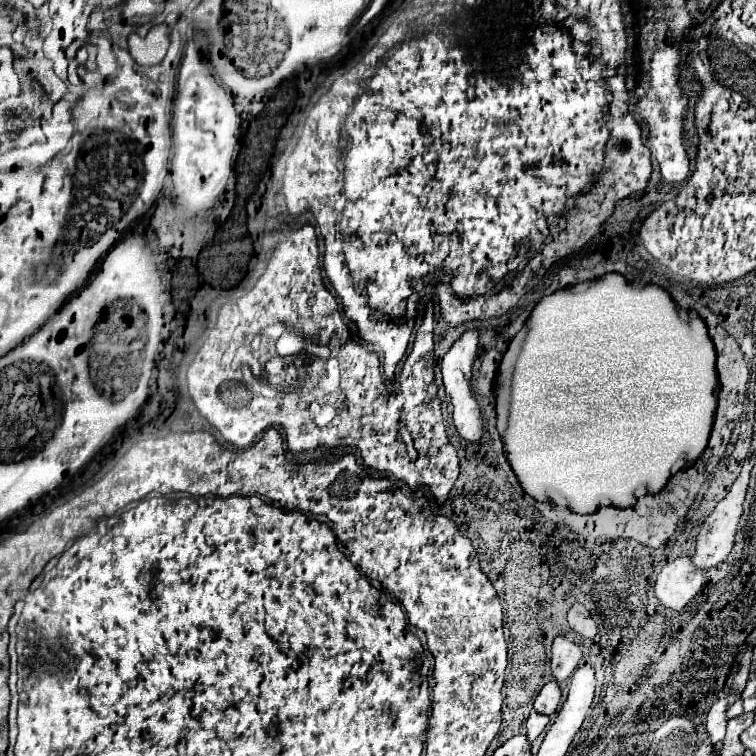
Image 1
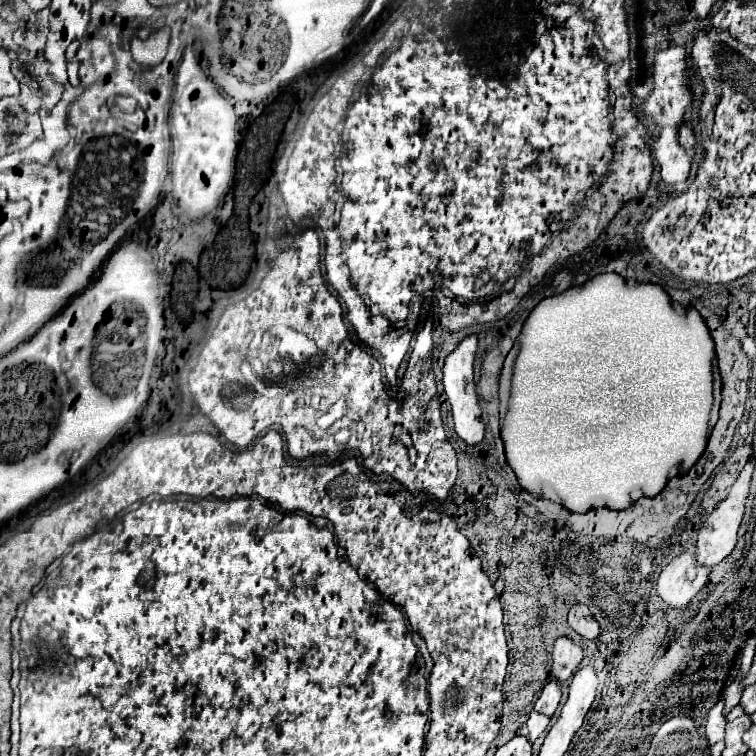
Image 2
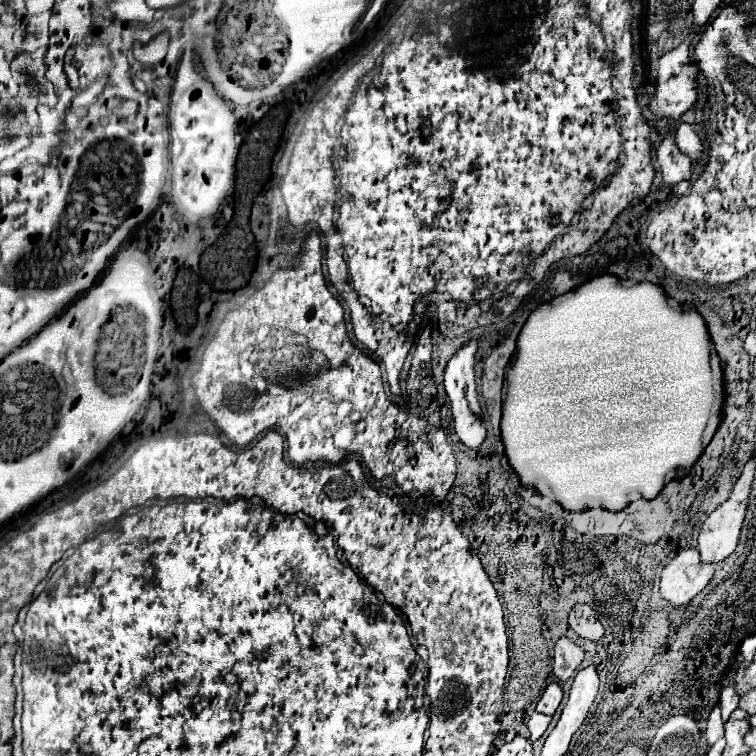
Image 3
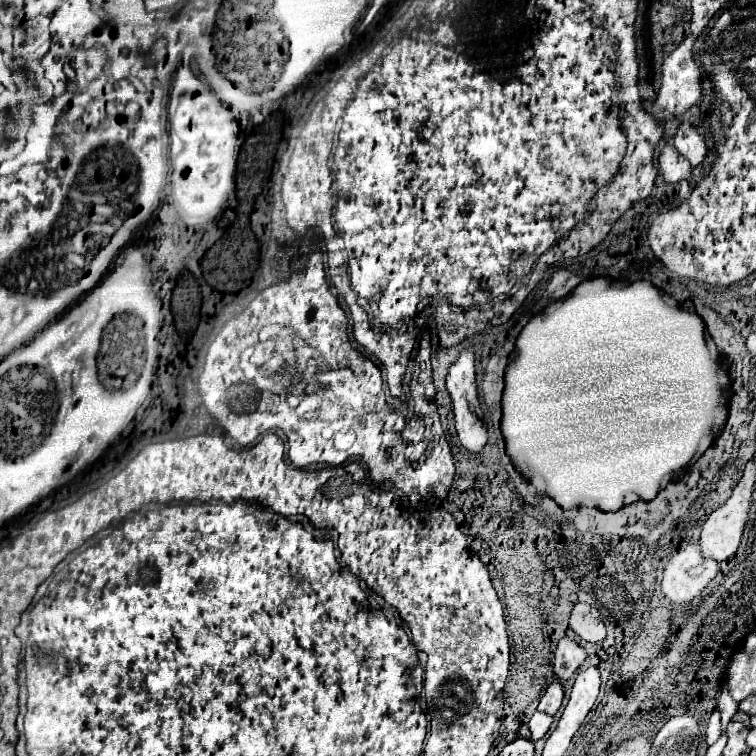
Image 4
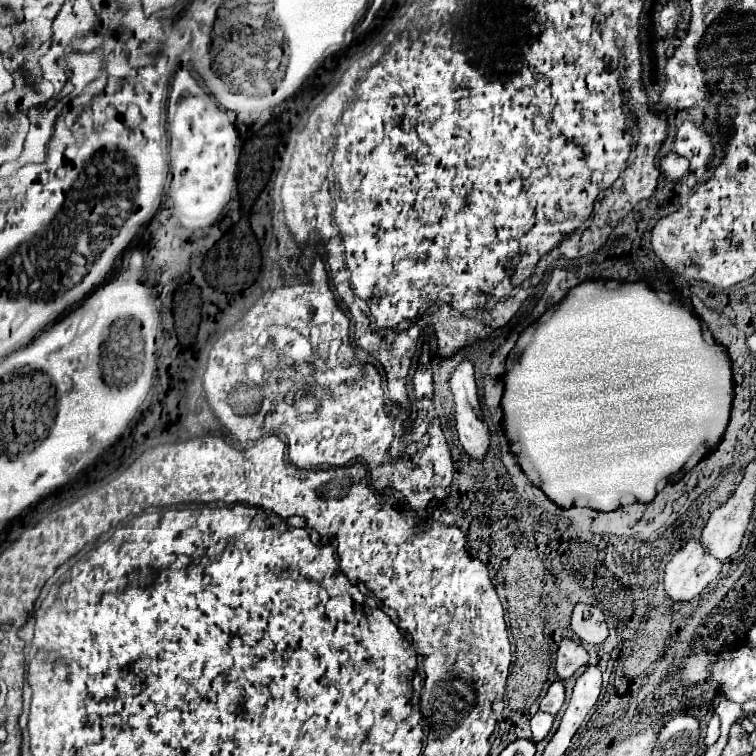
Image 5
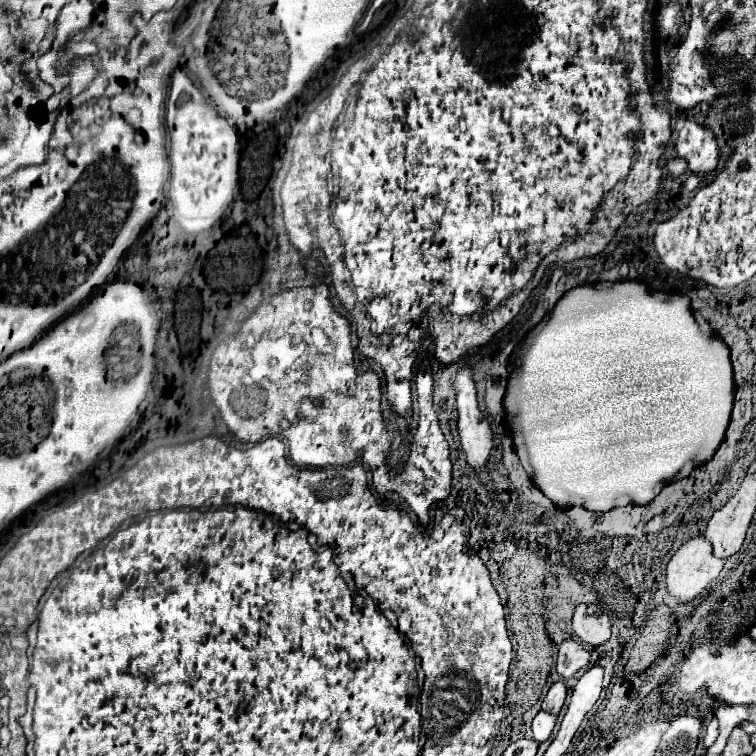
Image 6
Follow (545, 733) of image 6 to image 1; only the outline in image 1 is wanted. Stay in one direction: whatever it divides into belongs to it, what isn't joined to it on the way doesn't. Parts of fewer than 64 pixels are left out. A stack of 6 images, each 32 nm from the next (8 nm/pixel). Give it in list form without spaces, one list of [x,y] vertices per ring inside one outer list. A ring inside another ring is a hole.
[[[530,712],[530,716],[528,716],[528,720],[526,720],[526,728],[528,728],[528,740],[530,742],[534,742],[538,736],[540,736],[540,732],[546,728],[546,724],[548,724],[548,716],[546,714],[538,714],[538,712]]]

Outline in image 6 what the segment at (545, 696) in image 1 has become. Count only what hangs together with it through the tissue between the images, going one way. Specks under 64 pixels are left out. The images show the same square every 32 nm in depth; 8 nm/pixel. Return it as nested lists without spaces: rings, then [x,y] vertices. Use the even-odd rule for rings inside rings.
[[[554,682],[546,694],[546,698],[542,700],[542,710],[550,712],[550,714],[558,714],[562,704],[566,698],[566,686],[564,682]]]

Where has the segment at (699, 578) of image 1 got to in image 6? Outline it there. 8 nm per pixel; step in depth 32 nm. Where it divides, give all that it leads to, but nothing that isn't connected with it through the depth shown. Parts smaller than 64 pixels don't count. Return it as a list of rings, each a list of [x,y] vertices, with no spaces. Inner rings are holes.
[[[700,536],[678,548],[666,566],[666,588],[674,598],[692,600],[718,578],[724,560],[712,556],[710,544]]]

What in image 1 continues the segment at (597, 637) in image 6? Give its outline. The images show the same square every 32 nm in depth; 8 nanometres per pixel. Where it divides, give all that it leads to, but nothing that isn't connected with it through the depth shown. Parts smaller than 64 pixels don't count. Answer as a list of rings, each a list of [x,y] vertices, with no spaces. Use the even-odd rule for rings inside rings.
[[[574,604],[568,610],[568,624],[574,632],[578,632],[584,638],[594,638],[596,632],[598,632],[594,620],[590,618],[590,612],[582,604]]]

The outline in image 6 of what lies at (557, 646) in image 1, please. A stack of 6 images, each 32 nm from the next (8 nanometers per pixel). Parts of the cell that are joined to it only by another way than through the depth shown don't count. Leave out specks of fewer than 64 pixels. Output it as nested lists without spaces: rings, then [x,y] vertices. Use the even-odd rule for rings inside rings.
[[[570,638],[570,640],[564,640],[560,644],[556,670],[558,670],[558,674],[564,680],[572,678],[580,668],[588,666],[588,662],[590,662],[590,654],[588,654],[588,650],[580,642],[576,642],[576,640]]]

